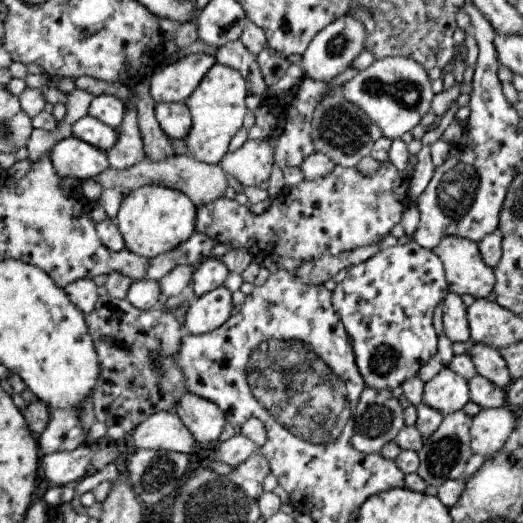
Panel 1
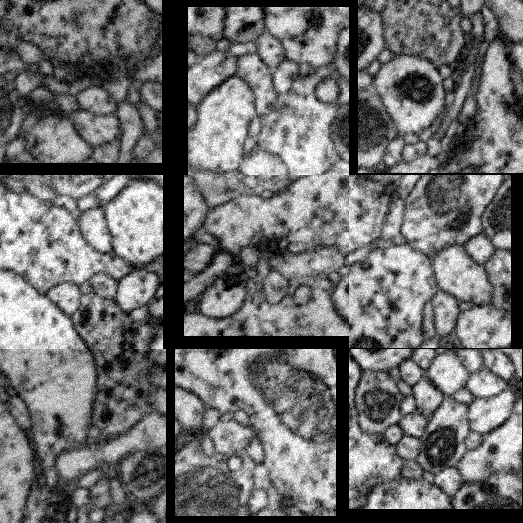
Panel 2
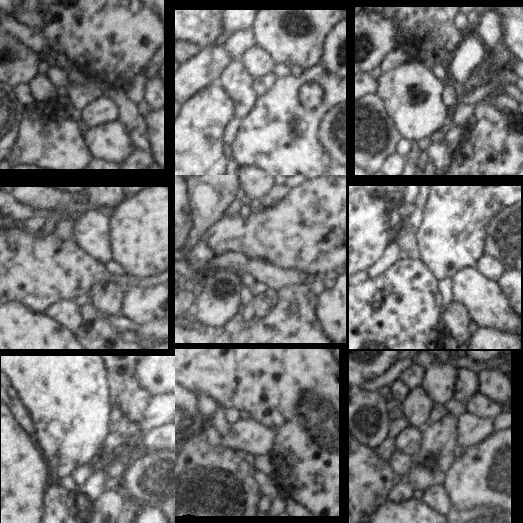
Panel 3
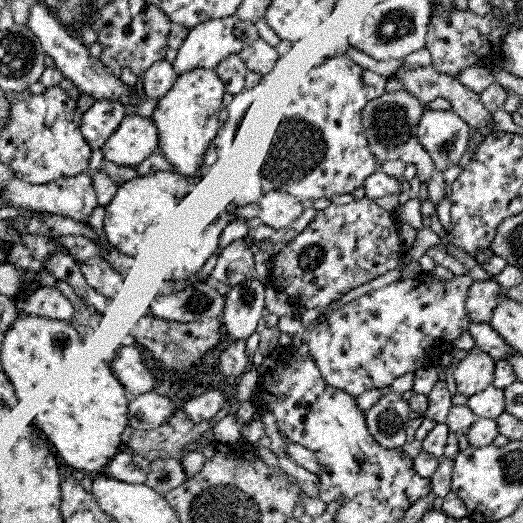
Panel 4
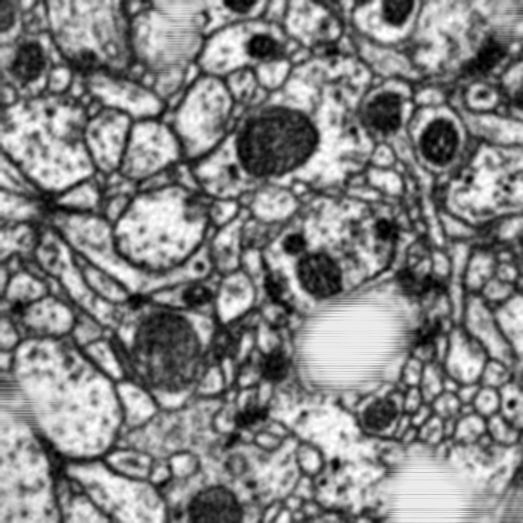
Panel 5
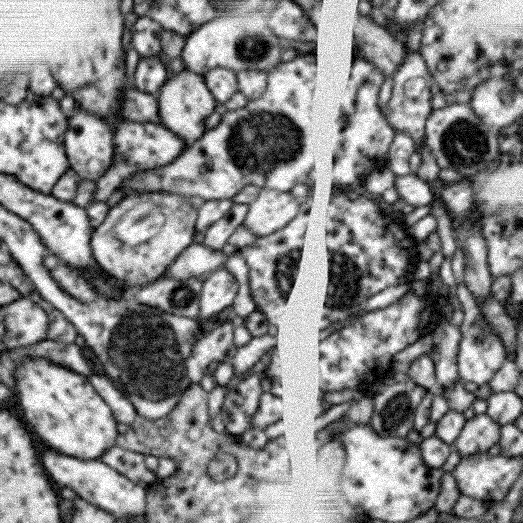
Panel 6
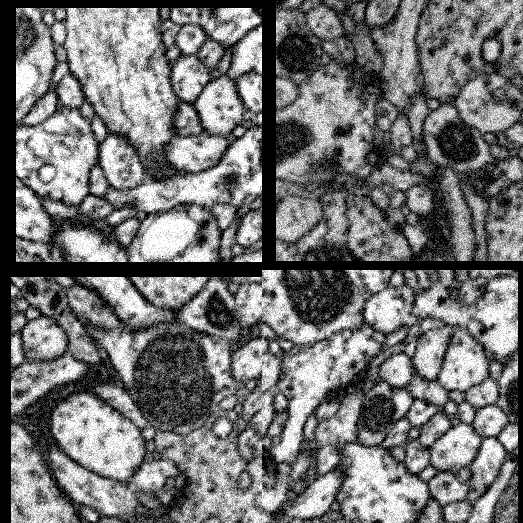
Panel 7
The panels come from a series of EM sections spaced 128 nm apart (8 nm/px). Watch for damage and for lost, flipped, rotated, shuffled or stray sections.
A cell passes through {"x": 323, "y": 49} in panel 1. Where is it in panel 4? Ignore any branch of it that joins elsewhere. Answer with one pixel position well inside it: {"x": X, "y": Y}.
{"x": 386, "y": 32}

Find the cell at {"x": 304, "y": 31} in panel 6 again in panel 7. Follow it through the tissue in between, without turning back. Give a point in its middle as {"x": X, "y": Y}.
{"x": 325, "y": 24}

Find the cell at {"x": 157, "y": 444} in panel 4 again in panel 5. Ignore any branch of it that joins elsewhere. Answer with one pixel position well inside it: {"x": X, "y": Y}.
{"x": 213, "y": 507}

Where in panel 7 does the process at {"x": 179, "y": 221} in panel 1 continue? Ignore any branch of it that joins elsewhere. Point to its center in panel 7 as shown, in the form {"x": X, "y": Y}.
{"x": 169, "y": 289}

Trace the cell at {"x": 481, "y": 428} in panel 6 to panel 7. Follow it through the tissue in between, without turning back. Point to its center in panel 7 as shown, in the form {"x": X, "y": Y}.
{"x": 456, "y": 448}

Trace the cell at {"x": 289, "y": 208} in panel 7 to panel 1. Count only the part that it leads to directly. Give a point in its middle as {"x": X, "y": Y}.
{"x": 251, "y": 165}

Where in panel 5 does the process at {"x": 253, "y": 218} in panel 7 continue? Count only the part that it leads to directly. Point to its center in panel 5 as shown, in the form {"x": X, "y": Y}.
{"x": 224, "y": 248}

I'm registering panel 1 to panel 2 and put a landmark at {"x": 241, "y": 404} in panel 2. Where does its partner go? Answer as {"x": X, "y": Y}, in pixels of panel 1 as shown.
{"x": 254, "y": 411}

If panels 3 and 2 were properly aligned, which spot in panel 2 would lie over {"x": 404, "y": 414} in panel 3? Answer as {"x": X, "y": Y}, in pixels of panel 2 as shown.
{"x": 414, "y": 397}

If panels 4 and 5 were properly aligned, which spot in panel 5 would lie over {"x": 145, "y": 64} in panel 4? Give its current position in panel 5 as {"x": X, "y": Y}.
{"x": 154, "y": 72}

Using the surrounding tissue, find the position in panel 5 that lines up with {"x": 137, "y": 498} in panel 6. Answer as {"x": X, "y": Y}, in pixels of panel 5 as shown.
{"x": 146, "y": 498}

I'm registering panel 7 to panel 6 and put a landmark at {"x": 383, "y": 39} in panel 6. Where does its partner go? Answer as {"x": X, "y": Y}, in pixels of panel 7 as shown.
{"x": 380, "y": 37}

